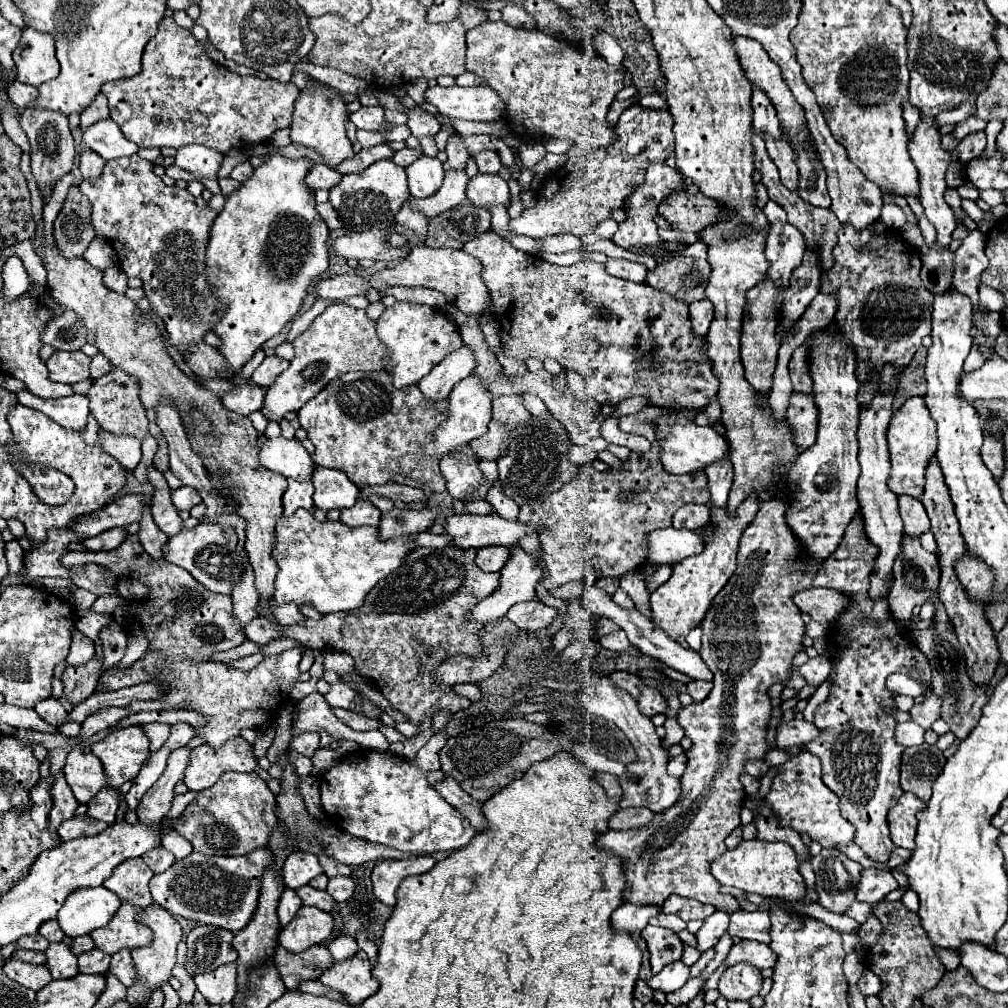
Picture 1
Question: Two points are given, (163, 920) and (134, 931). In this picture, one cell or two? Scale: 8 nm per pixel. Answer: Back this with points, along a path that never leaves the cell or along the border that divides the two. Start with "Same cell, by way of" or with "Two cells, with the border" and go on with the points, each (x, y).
Two cells, with the border (131, 950), (151, 945), (154, 939), (151, 928), (142, 924), (140, 920), (144, 908)

